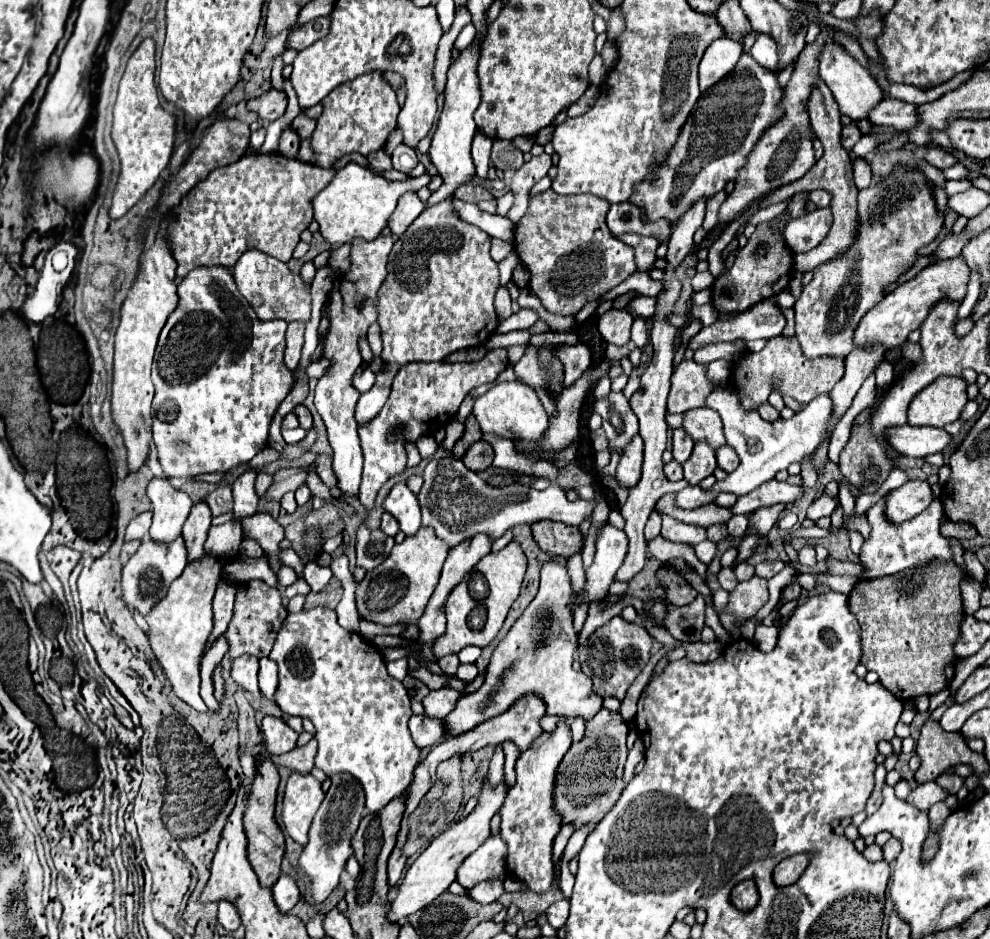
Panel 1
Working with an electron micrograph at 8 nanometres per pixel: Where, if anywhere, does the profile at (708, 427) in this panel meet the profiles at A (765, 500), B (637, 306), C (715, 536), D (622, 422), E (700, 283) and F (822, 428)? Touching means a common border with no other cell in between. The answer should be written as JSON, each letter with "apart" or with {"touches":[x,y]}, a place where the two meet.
{"A":"apart","B":"apart","C":"apart","D":"apart","E":"apart","F":{"touches":[721,422]}}

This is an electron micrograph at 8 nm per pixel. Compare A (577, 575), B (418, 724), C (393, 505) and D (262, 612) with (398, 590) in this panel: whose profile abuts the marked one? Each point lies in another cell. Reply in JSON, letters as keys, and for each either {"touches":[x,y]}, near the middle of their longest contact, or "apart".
{"A":"apart","B":"apart","C":{"touches":[414,533]},"D":"apart"}

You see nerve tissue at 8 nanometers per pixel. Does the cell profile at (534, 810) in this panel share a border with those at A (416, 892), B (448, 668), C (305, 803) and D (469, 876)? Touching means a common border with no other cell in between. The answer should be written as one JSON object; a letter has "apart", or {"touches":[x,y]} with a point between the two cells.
{"A":{"touches":[503,800]},"B":"apart","C":"apart","D":{"touches":[505,842]}}

